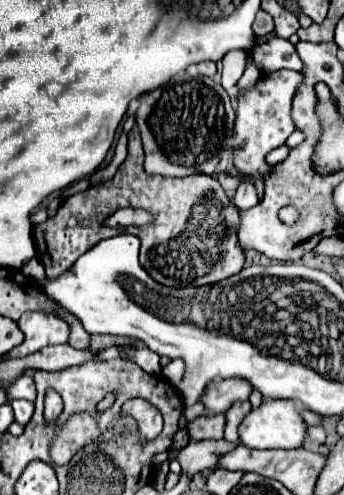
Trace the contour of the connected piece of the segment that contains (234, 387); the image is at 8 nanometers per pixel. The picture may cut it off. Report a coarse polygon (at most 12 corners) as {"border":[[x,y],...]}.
{"border":[[242,378],[210,382],[202,398],[214,414],[252,394]]}

